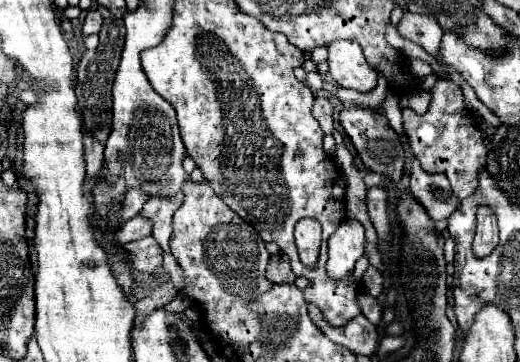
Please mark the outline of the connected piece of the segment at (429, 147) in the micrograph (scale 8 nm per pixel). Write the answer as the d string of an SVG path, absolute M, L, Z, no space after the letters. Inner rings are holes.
M439 80L433 90L431 106L425 114L417 114L411 108L403 108L403 130L409 138L409 146L425 172L445 174L453 192L463 200L469 198L479 184L479 170L485 166L487 148L481 132L475 128L475 117L465 108L461 88L451 80Z

